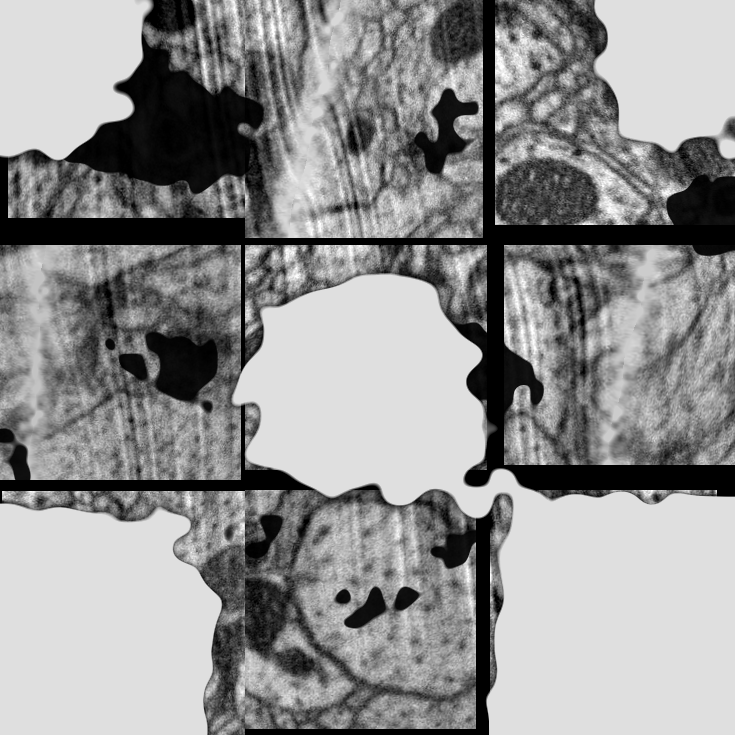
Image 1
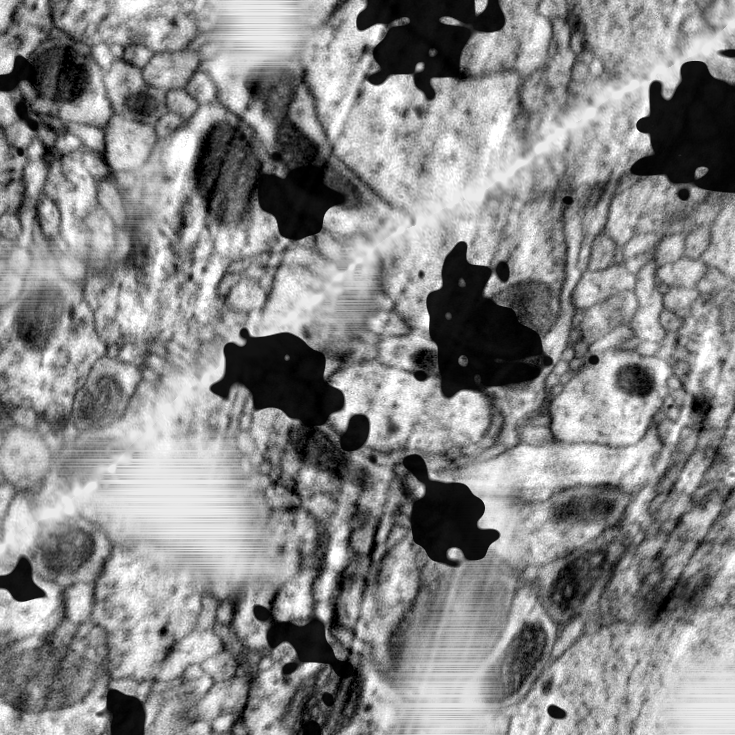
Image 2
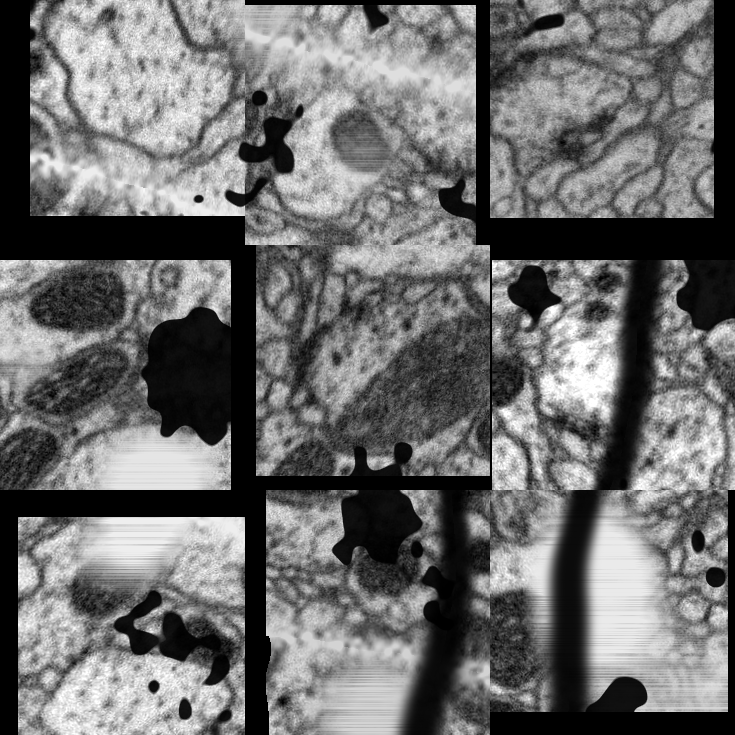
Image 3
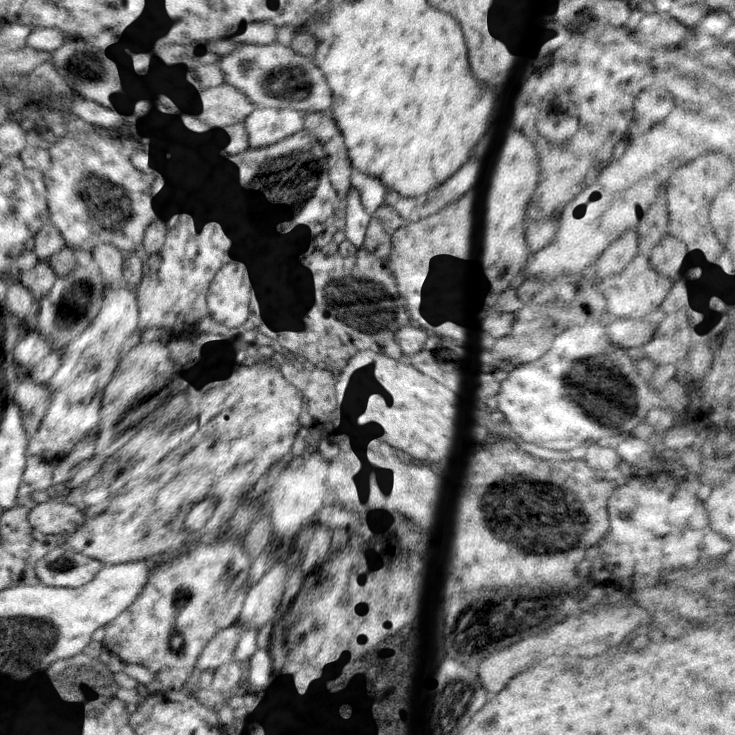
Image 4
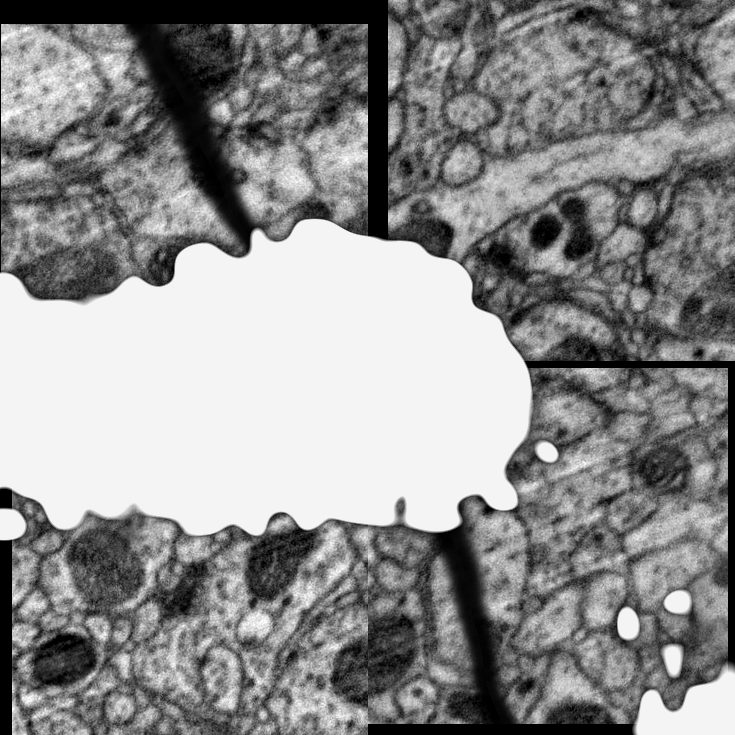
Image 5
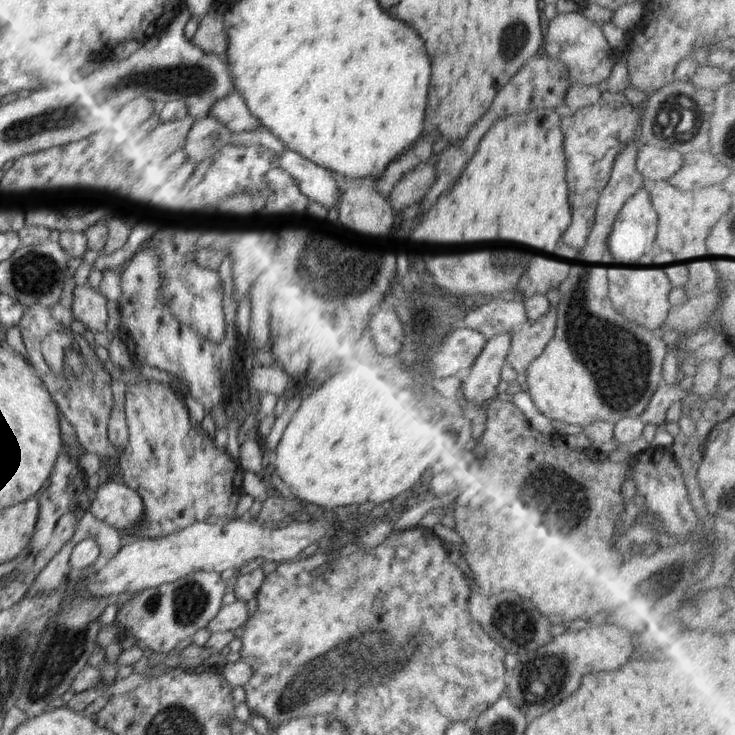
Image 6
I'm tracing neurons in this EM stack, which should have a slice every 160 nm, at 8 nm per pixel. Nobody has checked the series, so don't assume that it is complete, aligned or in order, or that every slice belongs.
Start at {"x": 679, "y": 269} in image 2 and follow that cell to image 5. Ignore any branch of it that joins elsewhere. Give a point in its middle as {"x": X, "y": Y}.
{"x": 603, "y": 656}

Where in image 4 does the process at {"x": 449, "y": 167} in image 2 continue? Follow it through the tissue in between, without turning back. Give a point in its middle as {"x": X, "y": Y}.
{"x": 401, "y": 80}

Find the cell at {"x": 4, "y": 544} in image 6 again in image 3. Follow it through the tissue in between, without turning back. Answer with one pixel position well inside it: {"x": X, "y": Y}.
{"x": 505, "y": 469}

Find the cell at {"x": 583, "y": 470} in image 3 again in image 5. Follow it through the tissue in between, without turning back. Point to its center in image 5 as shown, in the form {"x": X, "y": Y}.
{"x": 473, "y": 112}

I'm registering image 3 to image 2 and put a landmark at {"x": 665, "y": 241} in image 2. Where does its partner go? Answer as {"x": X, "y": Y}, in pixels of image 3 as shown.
{"x": 619, "y": 195}

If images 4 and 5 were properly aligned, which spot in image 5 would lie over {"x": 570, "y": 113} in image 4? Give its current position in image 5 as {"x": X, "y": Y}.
{"x": 554, "y": 505}

